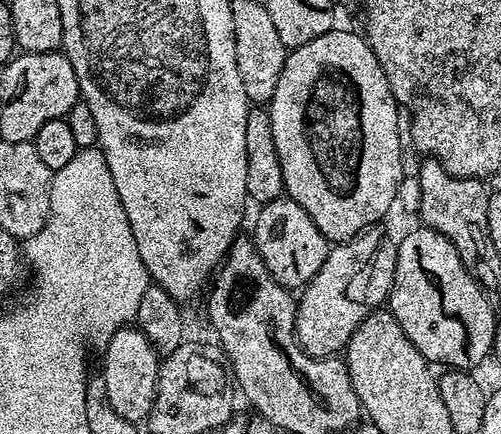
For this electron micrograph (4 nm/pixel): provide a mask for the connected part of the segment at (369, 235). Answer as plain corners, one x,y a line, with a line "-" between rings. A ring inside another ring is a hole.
375,224
369,230
364,230
356,237
348,239
347,242
337,243
324,260
320,272
316,272
316,276
312,276
312,280
307,286
301,287
296,298
298,304
296,332
299,345
313,358
329,358
345,351
346,345
350,343
352,332
356,332
359,324
381,307
378,306
381,302
383,305
389,299
390,289
396,276
398,247
395,239
390,239
381,230
382,228
381,225

